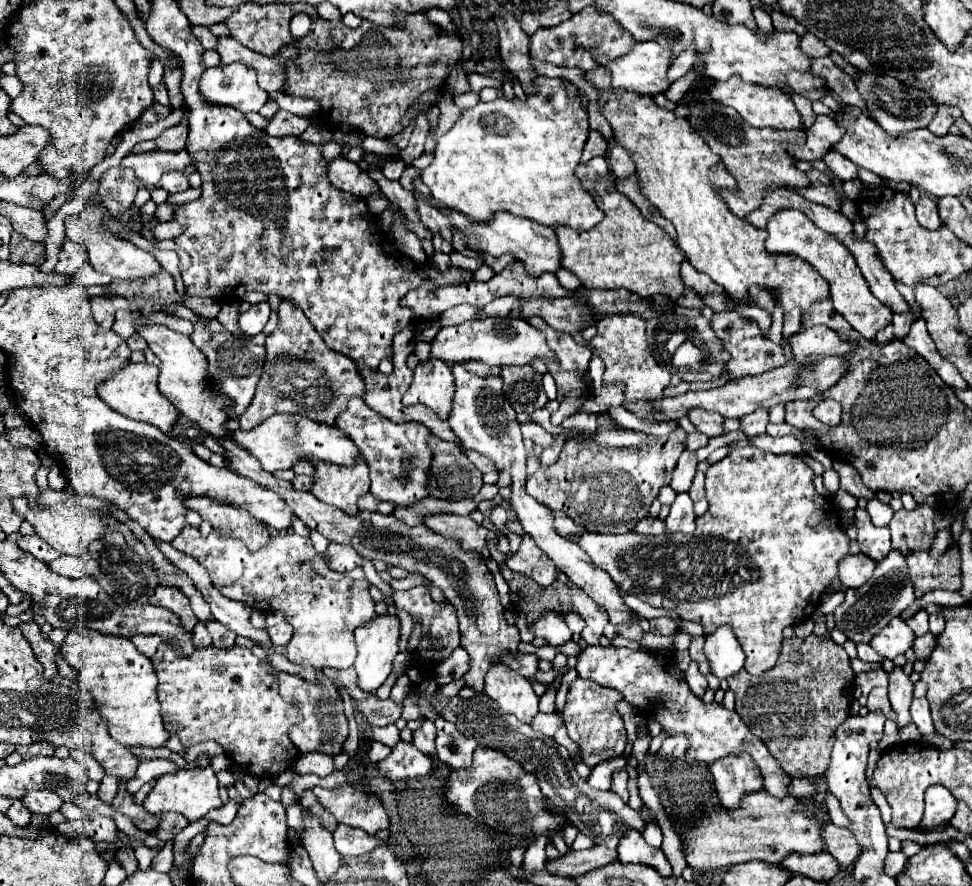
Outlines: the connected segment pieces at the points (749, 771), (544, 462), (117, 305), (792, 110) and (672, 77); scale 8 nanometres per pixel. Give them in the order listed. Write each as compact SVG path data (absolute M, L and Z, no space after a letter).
M746 755L720 759L720 763L710 767L710 773L714 777L714 787L722 805L730 811L742 805L744 795L764 789L760 771L756 771L756 765Z
M561 434L554 435L556 445L554 447L546 448L540 455L541 466L548 467L553 465L559 458L560 452L565 444L565 437Z
M110 295L110 297L94 297L92 299L92 315L98 325L104 329L112 329L114 323L114 313L118 309L126 307L126 299L120 295Z
M730 77L728 81L714 81L710 87L712 99L718 99L720 103L734 107L740 117L750 123L752 127L772 127L772 129L798 129L802 127L800 115L792 103L792 99L780 91L778 87L762 87L758 83L744 83L742 79Z
M690 47L690 49L680 57L680 59L676 59L676 61L672 63L672 71L668 71L668 81L674 83L676 79L684 77L684 75L690 71L694 59L696 59L696 57L694 57L694 51L692 51L692 47Z

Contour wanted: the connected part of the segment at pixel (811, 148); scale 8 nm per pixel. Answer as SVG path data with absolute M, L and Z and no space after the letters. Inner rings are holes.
M818 115L814 125L806 129L806 143L788 147L788 153L794 159L814 161L814 159L824 157L832 149L832 145L836 145L842 139L842 135L844 131L834 123L832 117Z

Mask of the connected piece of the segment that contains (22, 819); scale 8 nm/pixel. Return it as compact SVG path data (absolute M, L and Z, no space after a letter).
M12 801L12 805L10 805L10 809L6 811L6 815L8 815L16 825L20 825L20 827L26 827L26 825L30 823L30 817L32 817L32 813L22 805L22 801Z

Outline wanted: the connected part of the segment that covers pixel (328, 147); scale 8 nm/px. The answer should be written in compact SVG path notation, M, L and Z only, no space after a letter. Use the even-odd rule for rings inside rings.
M328 141L328 143L320 143L320 149L322 149L322 155L324 159L336 159L342 155L342 145L336 143L336 141Z

